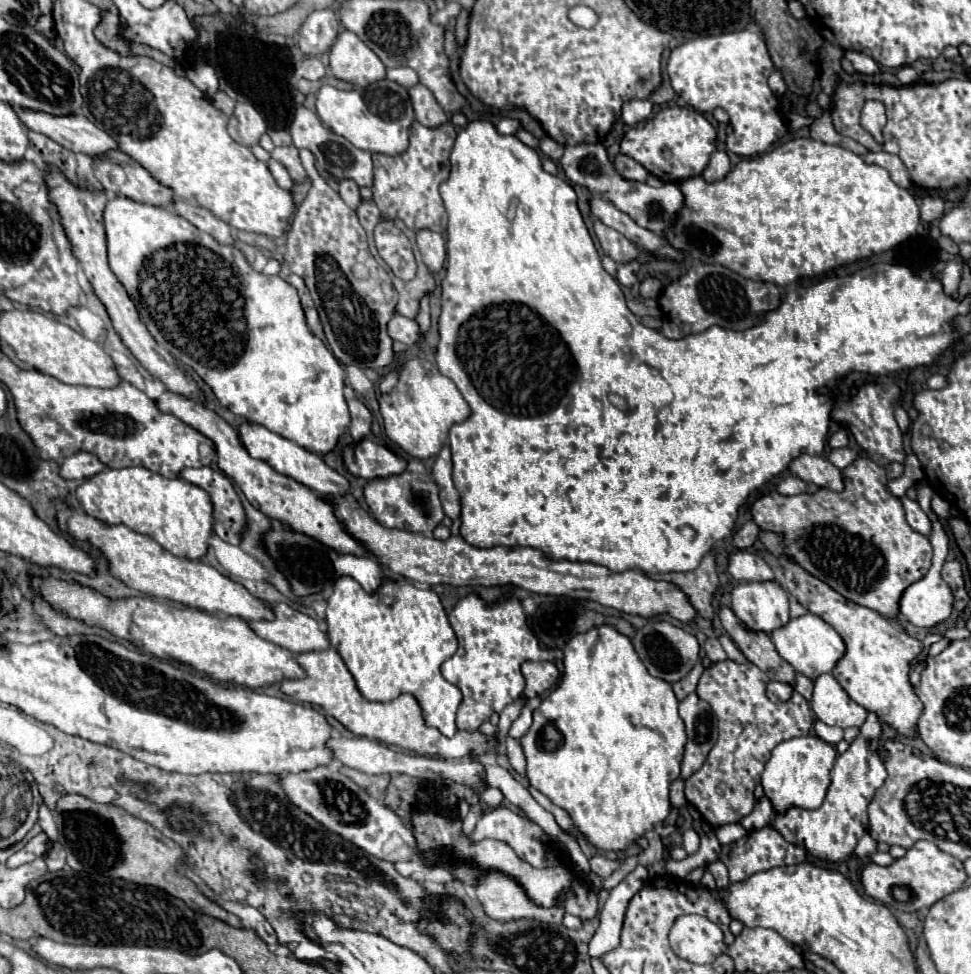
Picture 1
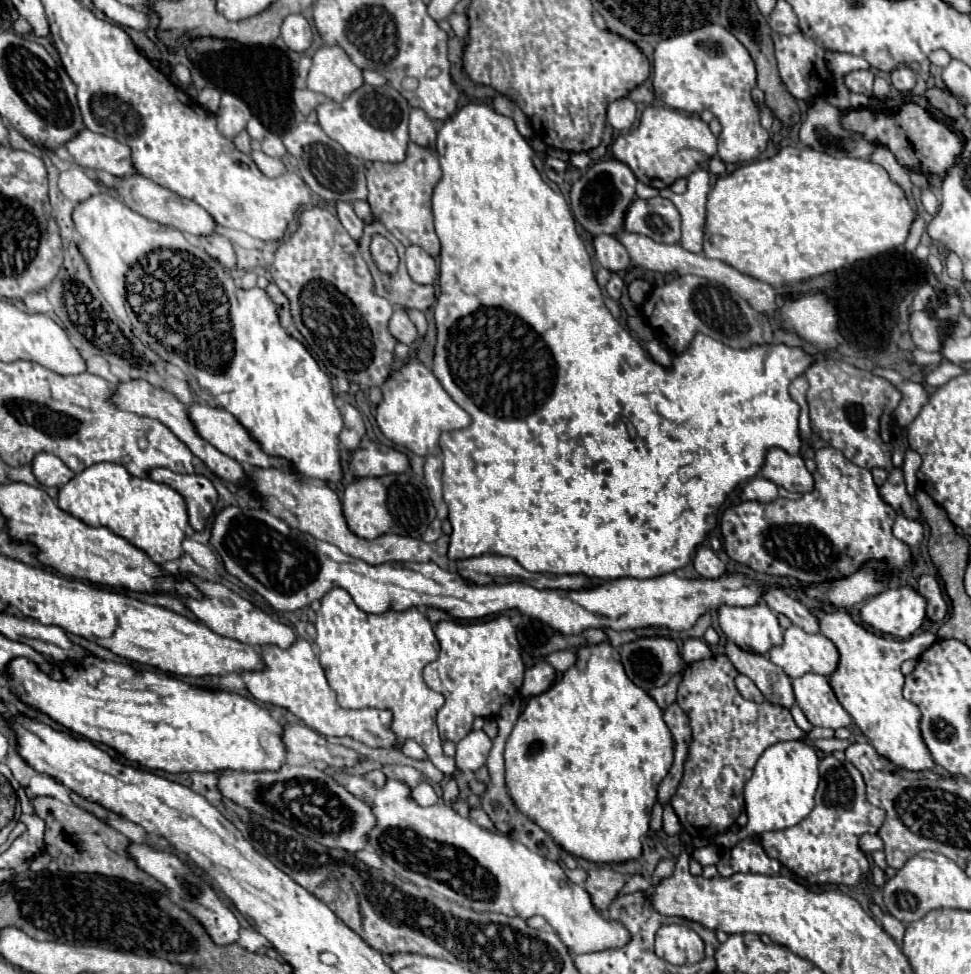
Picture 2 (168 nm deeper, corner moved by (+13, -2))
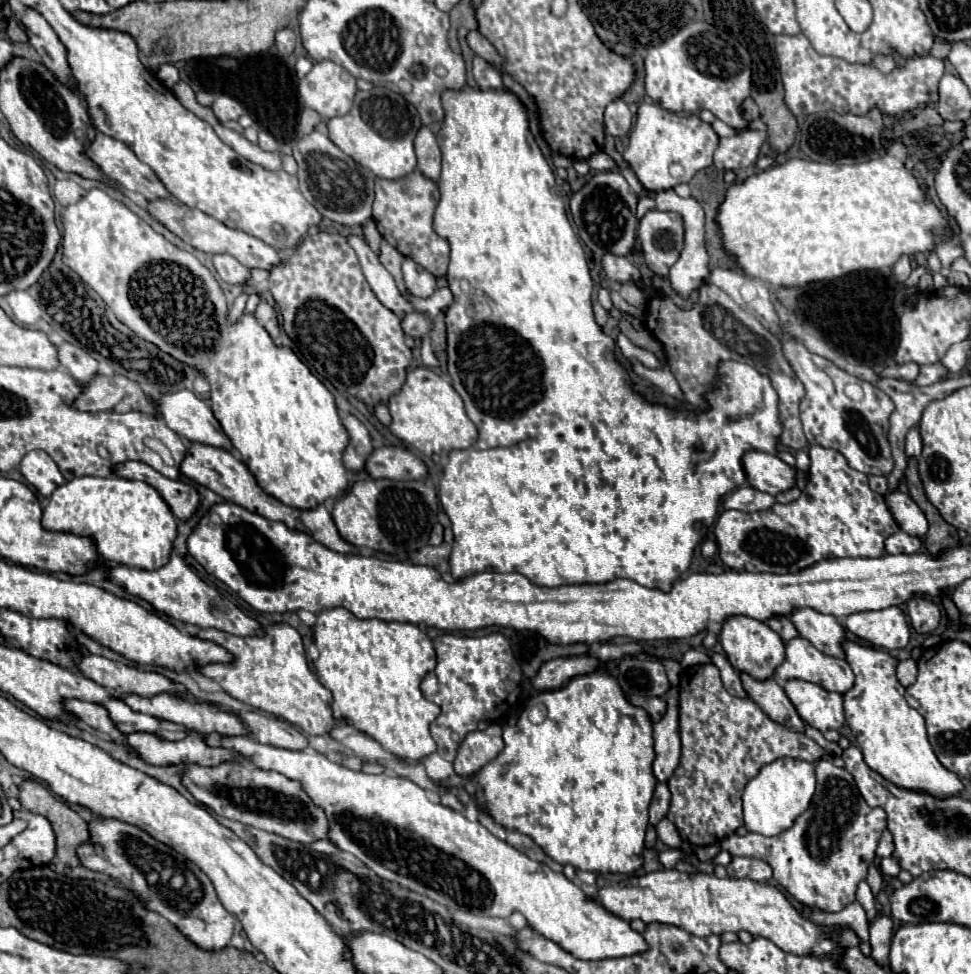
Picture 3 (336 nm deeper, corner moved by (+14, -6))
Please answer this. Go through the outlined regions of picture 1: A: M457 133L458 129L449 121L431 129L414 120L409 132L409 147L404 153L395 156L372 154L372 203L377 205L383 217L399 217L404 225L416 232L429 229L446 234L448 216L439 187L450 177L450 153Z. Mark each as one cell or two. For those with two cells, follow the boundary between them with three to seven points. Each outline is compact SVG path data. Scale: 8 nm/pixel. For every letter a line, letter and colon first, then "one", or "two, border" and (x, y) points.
A: one

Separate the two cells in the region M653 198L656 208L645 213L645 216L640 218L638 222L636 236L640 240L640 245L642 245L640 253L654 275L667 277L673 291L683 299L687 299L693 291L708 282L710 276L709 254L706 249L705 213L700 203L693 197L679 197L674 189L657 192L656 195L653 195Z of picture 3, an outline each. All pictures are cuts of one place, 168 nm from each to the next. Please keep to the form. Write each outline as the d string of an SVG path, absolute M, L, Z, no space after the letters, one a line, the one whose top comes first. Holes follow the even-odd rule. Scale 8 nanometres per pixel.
M674 189L657 192L656 195L653 195L653 198L658 211L672 211L683 218L685 226L684 249L680 253L679 260L671 266L668 279L673 291L683 299L687 299L693 291L708 282L710 276L709 254L706 249L705 213L700 203L693 197L679 197Z
M657 208L648 211L639 219L636 236L647 267L654 275L668 278L671 266L684 249L685 226L681 215Z

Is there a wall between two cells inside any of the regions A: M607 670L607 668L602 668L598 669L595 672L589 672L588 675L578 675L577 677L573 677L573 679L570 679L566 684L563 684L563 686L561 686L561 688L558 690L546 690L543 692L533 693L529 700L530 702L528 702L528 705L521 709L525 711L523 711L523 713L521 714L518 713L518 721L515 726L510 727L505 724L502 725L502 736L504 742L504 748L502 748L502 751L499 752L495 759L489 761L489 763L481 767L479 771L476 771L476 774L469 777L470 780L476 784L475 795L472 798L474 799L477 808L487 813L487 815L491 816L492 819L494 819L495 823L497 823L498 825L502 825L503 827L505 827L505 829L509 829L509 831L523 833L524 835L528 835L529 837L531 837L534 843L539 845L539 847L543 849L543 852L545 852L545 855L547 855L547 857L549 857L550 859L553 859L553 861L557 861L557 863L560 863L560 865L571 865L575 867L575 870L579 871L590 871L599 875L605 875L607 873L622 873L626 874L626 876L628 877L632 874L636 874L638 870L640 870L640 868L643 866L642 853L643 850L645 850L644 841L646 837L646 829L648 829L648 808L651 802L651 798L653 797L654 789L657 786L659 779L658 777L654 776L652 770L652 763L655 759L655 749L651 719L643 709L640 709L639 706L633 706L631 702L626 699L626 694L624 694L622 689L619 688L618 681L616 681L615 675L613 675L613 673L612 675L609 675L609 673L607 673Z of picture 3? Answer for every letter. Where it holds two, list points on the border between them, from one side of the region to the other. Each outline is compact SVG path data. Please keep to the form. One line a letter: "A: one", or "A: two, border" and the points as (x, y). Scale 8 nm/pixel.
A: one

